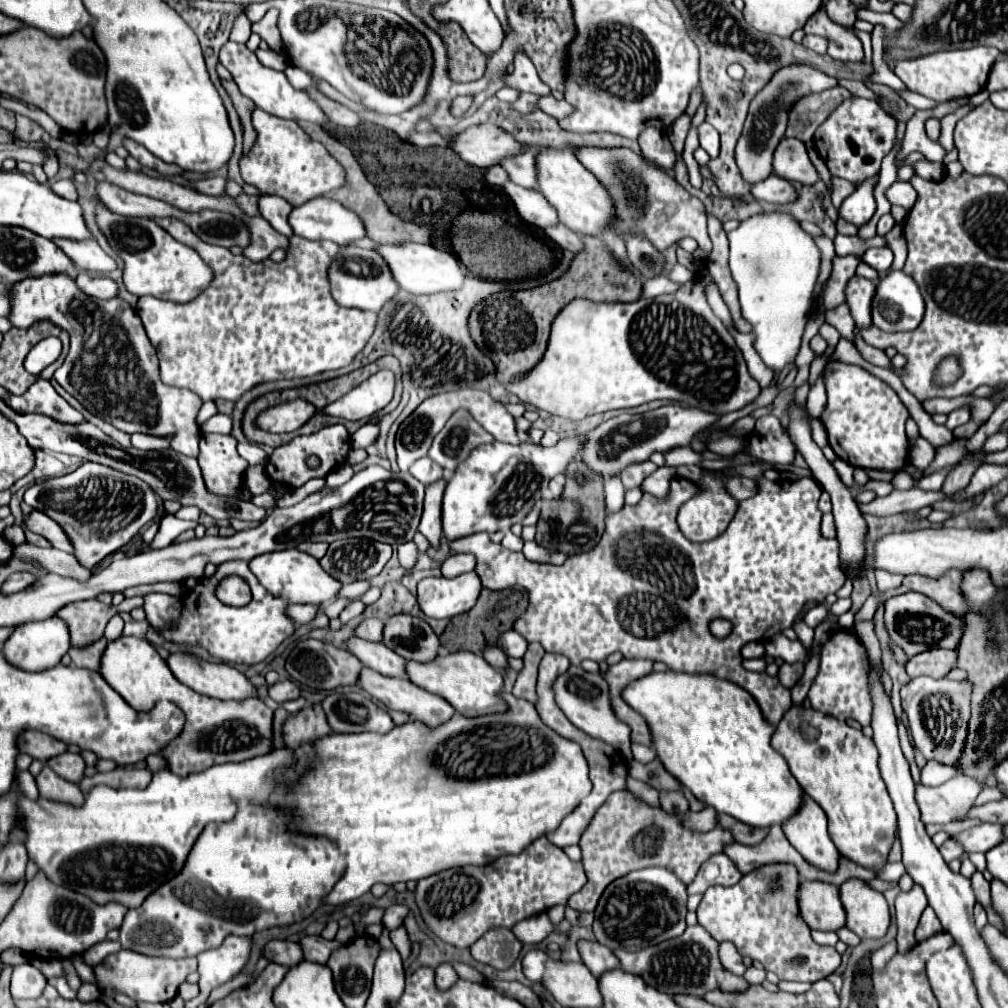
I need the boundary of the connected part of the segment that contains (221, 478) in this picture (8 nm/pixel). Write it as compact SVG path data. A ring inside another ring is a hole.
M202 435L198 463L208 491L234 497L248 463L236 451L232 435Z

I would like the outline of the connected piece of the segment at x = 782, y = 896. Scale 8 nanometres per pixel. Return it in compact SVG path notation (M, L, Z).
M764 865L744 875L732 887L710 887L696 911L698 923L716 941L732 941L742 957L760 961L766 971L776 973L778 979L814 983L838 969L840 955L834 947L820 947L812 941L810 927L798 911L798 885L800 879L794 865Z

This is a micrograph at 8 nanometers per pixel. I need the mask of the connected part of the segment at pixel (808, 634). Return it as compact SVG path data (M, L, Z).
M808 602L805 605L802 614L799 616L798 621L796 621L796 627L794 627L794 631L796 631L796 635L798 635L798 641L800 641L802 645L804 645L804 649L806 649L806 651L808 651L808 649L812 647L812 639L814 639L814 631L812 631L812 629L810 629L810 627L808 627L808 625L804 623L803 619L806 612L815 605L816 605L815 602Z

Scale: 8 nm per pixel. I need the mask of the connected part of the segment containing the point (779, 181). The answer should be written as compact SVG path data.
M770 175L768 179L756 183L750 189L750 193L754 199L776 203L776 205L788 205L788 203L796 201L794 185L782 177L776 177L776 175Z

